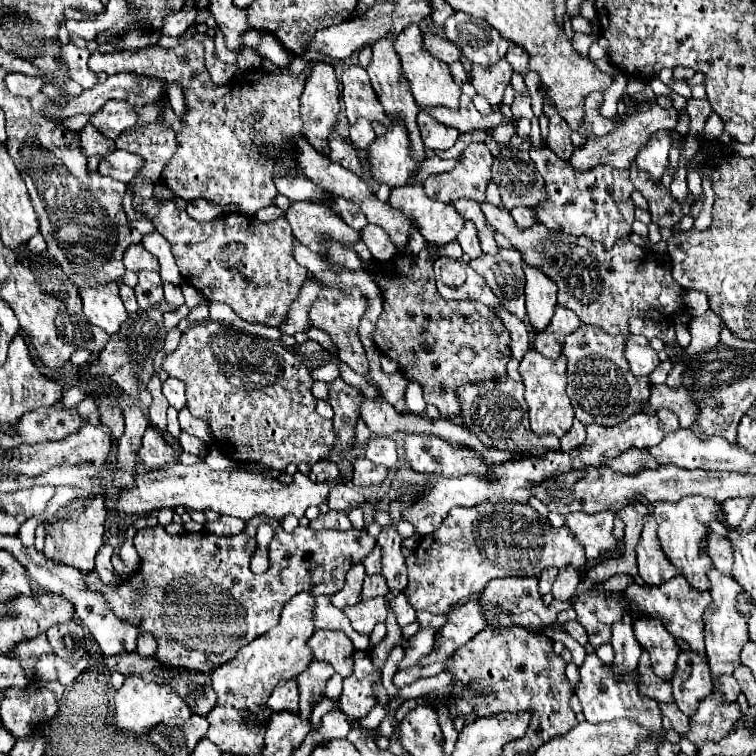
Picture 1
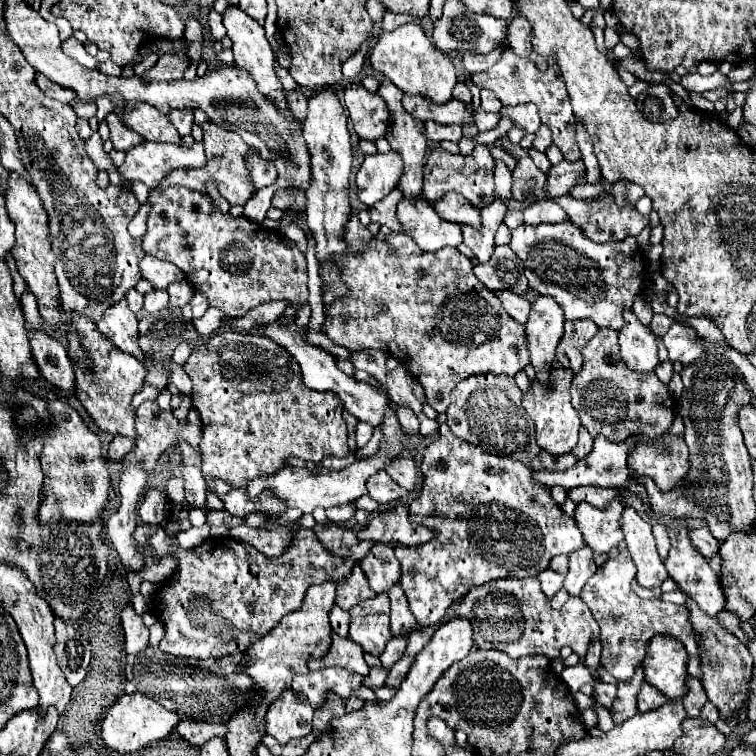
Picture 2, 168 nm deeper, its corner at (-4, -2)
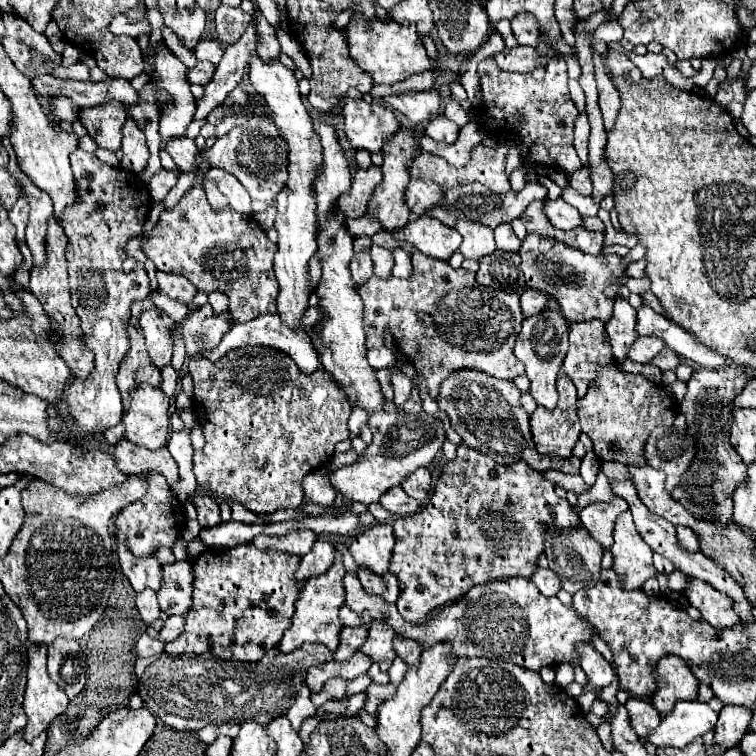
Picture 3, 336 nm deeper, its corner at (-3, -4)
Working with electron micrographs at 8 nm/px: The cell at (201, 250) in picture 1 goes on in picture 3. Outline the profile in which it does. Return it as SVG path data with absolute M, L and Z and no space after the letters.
M202 187L190 189L174 209L162 211L160 221L156 223L152 233L148 233L148 257L154 261L156 269L186 277L198 291L226 293L230 299L230 315L232 321L236 323L250 321L264 313L276 313L278 281L274 277L274 261L272 261L276 251L278 251L276 243L272 243L266 237L262 227L250 215L240 215L232 209L212 211Z

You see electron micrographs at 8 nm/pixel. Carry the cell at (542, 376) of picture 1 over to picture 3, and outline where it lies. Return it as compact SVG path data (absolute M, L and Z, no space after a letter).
M566 375L558 377L556 387L558 387L558 395L560 395L560 401L558 401L556 409L550 411L546 407L536 407L534 415L530 417L530 431L532 431L532 439L534 439L534 445L536 445L538 453L568 459L572 455L572 449L574 449L574 445L578 441L578 435L580 435L578 413L576 413L578 397L576 397L574 383L570 383L570 379Z

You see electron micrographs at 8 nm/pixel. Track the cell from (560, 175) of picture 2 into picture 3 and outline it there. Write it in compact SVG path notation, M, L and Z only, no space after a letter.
M468 183L468 185L458 185L446 191L442 203L430 211L430 217L438 219L440 223L446 223L448 227L454 227L458 219L474 219L476 223L486 223L488 227L496 227L500 223L510 223L512 219L518 219L524 209L538 199L546 199L546 187L542 183L526 183L522 191L508 191L504 195L496 195L490 191L486 185L480 183Z

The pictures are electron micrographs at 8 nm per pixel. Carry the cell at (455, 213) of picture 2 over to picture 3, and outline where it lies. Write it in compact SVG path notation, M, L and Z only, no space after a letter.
M410 179L410 187L406 187L406 205L414 215L424 215L432 207L442 203L444 189L438 187L430 179Z

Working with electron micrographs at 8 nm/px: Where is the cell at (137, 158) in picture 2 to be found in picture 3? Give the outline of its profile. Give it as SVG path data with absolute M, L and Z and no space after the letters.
M270 113L254 115L244 129L232 129L228 135L218 137L208 153L200 151L198 163L202 163L204 157L208 157L212 167L232 173L246 187L252 199L270 203L286 187L286 143L282 143L282 135L278 135L278 127L274 127Z

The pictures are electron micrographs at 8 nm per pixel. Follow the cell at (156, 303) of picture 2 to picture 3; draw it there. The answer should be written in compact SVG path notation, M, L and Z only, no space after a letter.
M150 309L150 311L142 313L140 329L146 337L148 355L154 363L154 367L160 371L162 367L170 365L172 347L174 347L174 343L172 343L174 321L160 309Z

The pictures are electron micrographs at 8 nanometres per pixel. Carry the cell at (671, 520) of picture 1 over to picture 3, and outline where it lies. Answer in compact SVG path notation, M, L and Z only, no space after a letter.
M694 579L690 587L684 591L690 605L694 605L702 619L710 623L714 629L730 629L740 623L736 611L732 609L734 601L722 593L712 589L708 583L702 583L700 579Z

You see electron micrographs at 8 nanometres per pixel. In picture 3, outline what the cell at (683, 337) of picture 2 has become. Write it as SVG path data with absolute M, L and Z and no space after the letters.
M664 347L650 363L656 365L660 371L670 371L670 369L676 369L676 365L680 363L680 359L678 359L678 355L672 349Z

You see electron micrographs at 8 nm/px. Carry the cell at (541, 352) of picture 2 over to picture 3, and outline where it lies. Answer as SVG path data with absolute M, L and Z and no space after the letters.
M546 309L522 323L522 331L518 333L514 353L526 367L526 375L530 379L528 393L538 405L544 405L546 409L556 407L556 401L558 401L556 377L562 367L562 359L566 357L566 351L568 351L568 323L566 319L562 319L560 311Z

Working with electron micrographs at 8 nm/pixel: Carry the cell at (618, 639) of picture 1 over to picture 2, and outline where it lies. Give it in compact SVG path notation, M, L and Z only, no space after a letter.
M639 665L639 669L635 669L635 677L631 677L631 681L617 683L619 691L613 701L613 721L615 723L621 723L637 713L637 693L641 689L641 683L643 683L643 667L641 665Z

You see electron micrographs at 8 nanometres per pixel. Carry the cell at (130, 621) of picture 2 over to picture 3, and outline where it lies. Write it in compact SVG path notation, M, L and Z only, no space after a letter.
M146 633L138 639L138 643L136 643L136 653L138 653L138 657L154 657L154 655L162 655L164 653L164 641L156 641L156 639L152 639L152 637L148 637Z

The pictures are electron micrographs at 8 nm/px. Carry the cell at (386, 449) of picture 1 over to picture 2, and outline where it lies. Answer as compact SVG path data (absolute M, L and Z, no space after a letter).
M399 457L395 461L391 461L391 465L387 465L385 469L395 481L399 481L399 485L407 491L413 491L415 489L415 483L417 483L417 467L415 467L415 461L409 457Z

